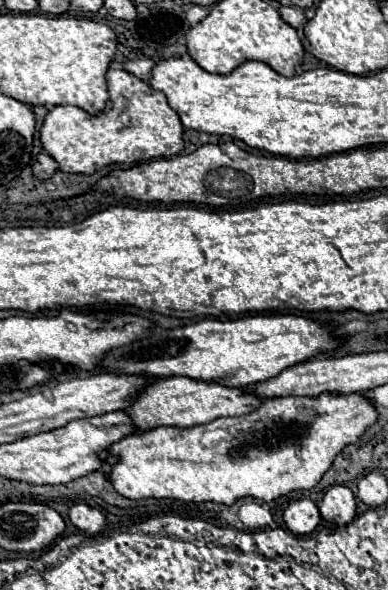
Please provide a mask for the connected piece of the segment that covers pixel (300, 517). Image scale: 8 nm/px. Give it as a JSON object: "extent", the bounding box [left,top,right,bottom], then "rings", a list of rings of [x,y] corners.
{"extent":[283,498,321,536],"rings":[[[303,498],[303,500],[295,500],[287,506],[283,520],[291,534],[303,536],[303,534],[311,534],[317,528],[321,514],[319,514],[315,502]]]}

